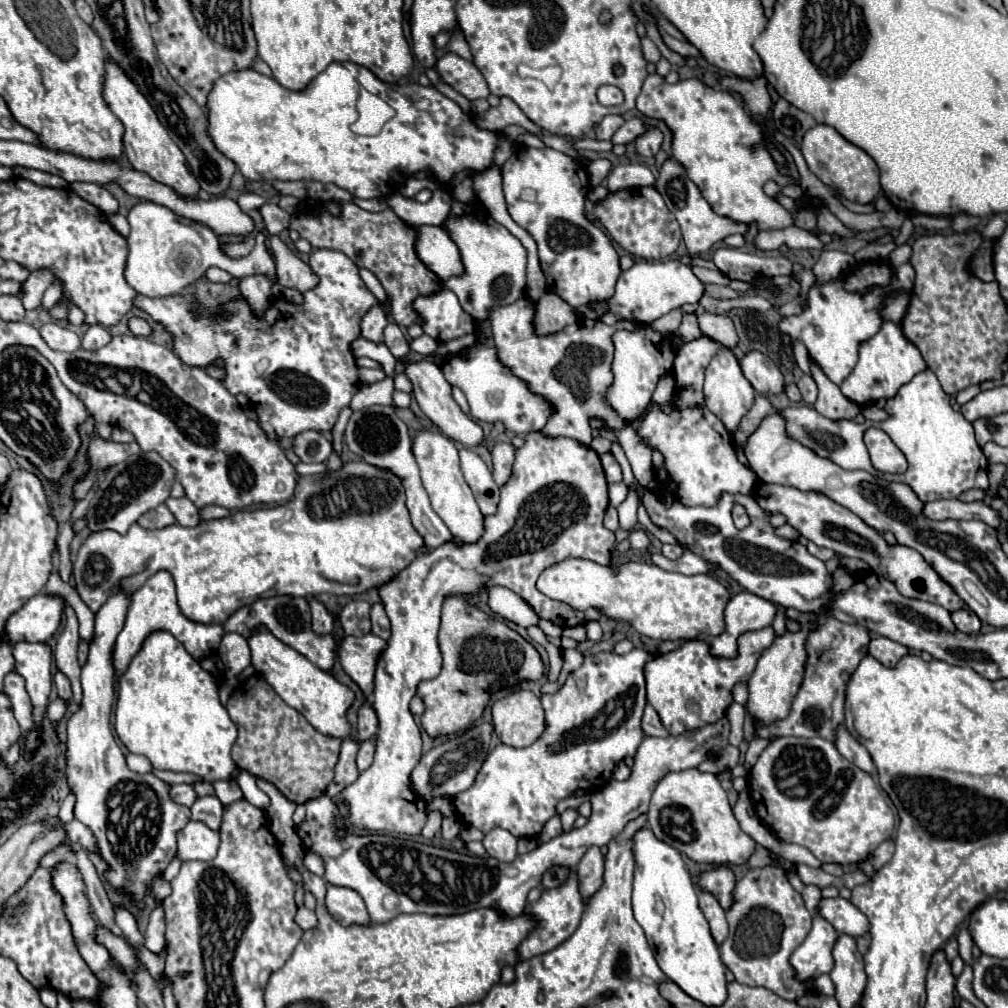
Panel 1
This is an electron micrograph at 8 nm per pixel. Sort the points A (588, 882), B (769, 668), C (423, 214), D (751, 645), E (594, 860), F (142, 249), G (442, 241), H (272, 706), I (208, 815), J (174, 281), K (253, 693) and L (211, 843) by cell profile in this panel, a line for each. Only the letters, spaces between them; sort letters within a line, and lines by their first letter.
A E
B
C
D
F J
G
H K
I
L

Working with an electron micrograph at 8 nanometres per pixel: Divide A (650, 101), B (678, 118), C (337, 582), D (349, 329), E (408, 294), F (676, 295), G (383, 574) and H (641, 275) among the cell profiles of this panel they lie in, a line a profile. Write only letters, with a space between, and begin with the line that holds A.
A B
C G
D
E
F H

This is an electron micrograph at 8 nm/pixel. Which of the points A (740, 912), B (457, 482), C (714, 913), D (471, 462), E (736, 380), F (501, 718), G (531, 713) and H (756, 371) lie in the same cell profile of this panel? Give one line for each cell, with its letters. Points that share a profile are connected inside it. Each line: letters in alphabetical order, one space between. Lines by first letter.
A
B
C
D
E
F G
H

